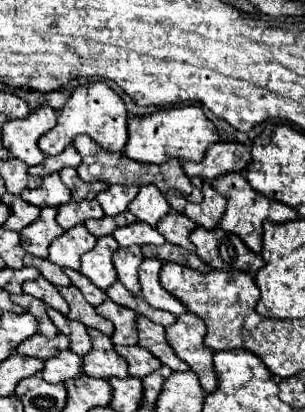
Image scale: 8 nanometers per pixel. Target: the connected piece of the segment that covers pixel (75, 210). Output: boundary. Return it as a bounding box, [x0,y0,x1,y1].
[57,199,105,229]

